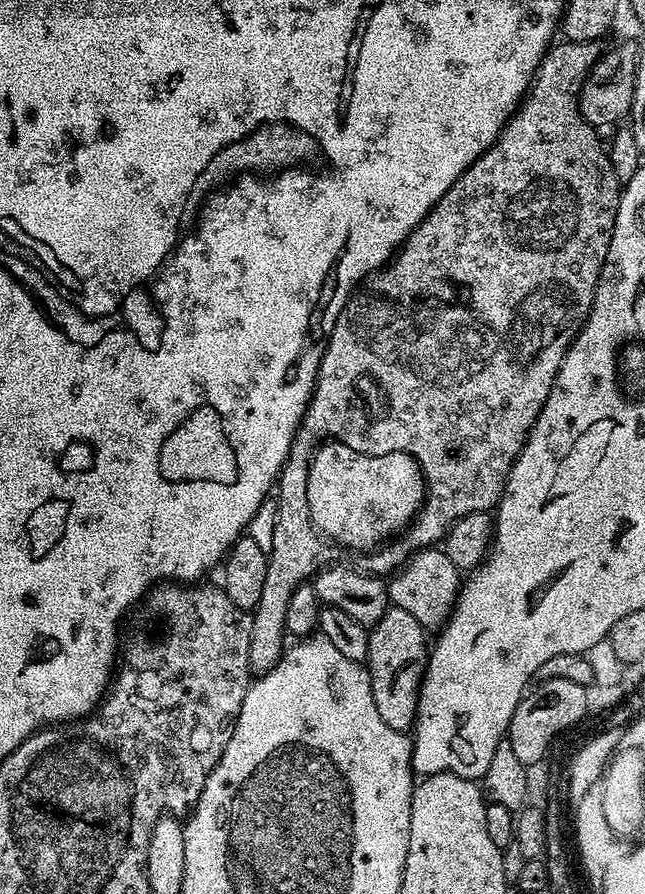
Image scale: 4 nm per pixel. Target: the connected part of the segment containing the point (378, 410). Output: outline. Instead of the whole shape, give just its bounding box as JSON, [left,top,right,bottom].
[248,40,622,673]

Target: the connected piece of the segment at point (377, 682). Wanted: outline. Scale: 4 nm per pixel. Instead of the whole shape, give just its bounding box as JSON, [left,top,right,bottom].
[366,606,430,733]

